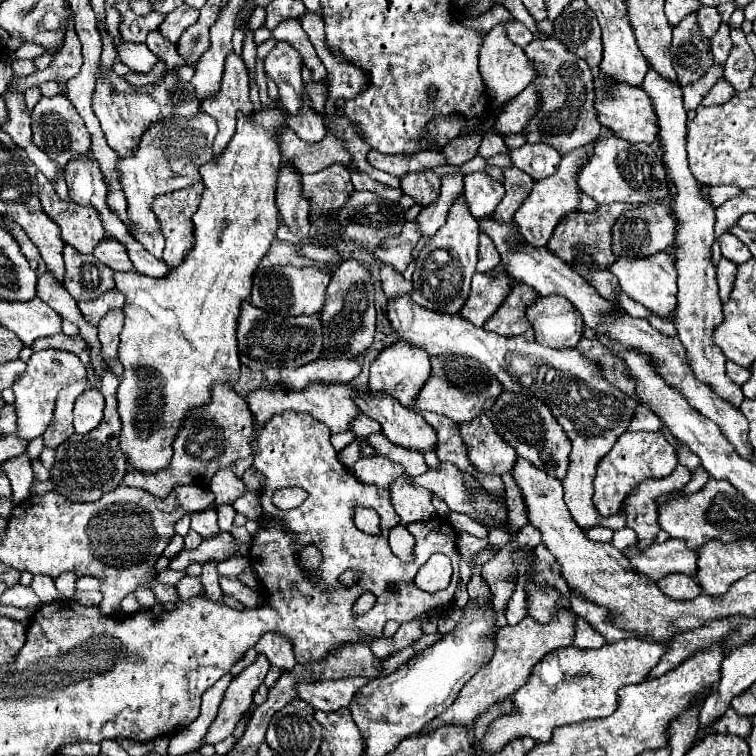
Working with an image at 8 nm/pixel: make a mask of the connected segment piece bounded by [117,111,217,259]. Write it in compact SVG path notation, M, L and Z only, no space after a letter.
M199 111L199 115L185 119L181 115L173 115L171 119L163 119L153 123L145 133L137 147L127 157L121 157L117 163L117 171L121 175L123 191L129 201L129 217L135 219L135 239L157 259L161 259L165 239L159 231L159 223L153 215L151 201L161 193L171 193L183 187L191 187L197 183L199 167L213 159L213 139L217 135L217 123L211 115Z

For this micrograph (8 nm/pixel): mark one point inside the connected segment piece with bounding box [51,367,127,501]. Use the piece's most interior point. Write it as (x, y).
(87, 466)

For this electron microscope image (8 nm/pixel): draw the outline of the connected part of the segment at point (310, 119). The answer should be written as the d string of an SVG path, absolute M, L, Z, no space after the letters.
M303 95L303 109L299 115L295 117L287 117L285 123L297 133L299 139L303 139L305 143L321 143L325 139L325 125L323 125L323 117L317 115L307 101L307 95Z

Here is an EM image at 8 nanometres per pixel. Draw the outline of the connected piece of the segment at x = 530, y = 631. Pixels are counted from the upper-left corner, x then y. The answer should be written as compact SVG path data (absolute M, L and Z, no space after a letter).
M565 609L559 611L559 615L555 617L555 621L547 623L547 625L539 625L535 623L531 617L525 617L519 625L511 627L503 627L495 633L495 653L491 657L491 661L481 667L461 689L459 697L455 699L455 703L443 711L443 715L439 715L437 719L433 719L423 733L433 733L435 729L443 727L443 725L459 725L465 729L471 729L475 719L487 711L491 705L501 703L503 699L507 699L509 695L513 695L519 687L525 685L531 669L535 663L539 663L549 651L567 647L573 643L573 635L575 635L575 613Z

